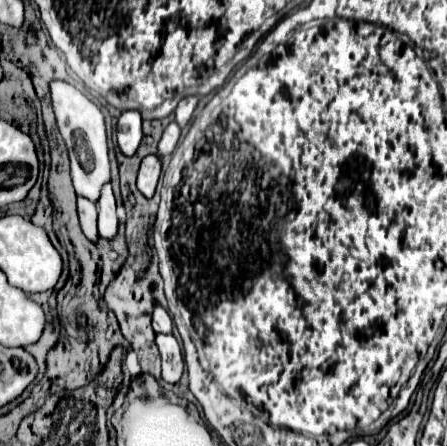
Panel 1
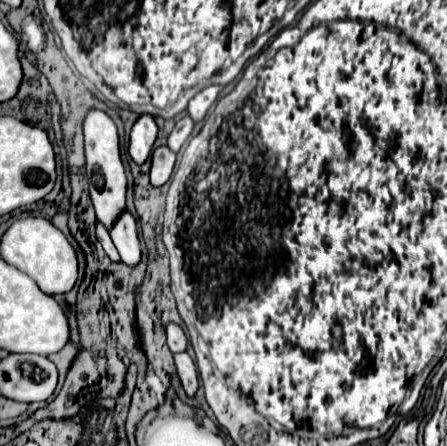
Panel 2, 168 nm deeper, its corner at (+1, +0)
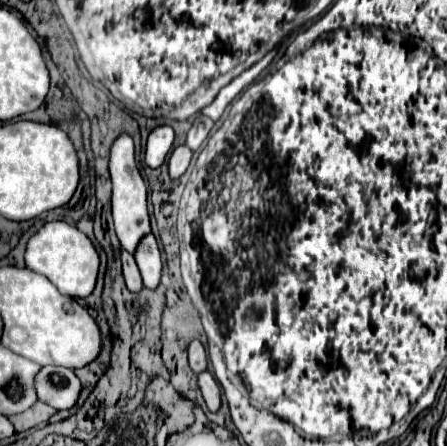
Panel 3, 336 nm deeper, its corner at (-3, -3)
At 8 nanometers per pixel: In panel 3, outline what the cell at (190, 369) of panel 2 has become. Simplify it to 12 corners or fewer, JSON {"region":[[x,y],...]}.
{"region":[[209,371],[199,373],[199,387],[207,407],[217,413],[221,387]]}

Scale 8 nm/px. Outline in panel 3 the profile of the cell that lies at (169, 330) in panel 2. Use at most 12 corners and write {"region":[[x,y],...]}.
{"region":[[201,341],[189,345],[189,365],[195,373],[207,371],[207,351]]}

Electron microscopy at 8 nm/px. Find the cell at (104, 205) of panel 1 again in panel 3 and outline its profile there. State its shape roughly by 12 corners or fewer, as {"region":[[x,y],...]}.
{"region":[[153,235],[141,239],[137,265],[147,289],[161,283],[161,249]]}

